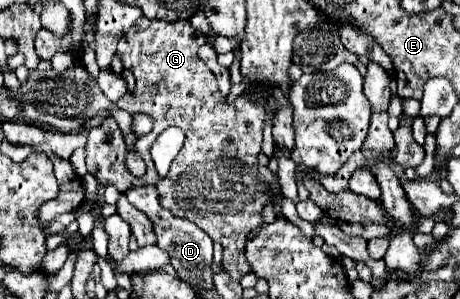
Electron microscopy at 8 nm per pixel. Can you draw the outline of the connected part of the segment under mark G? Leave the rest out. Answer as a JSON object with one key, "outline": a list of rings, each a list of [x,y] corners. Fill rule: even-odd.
{"outline":[[[142,18],[134,28],[130,28],[130,32],[126,32],[126,36],[122,36],[118,42],[118,54],[122,64],[134,72],[136,88],[132,94],[124,94],[117,106],[131,115],[137,112],[150,114],[154,120],[152,132],[138,138],[132,148],[146,162],[146,174],[142,178],[134,178],[128,172],[126,156],[130,148],[122,138],[114,138],[114,130],[108,130],[108,122],[98,128],[90,128],[86,142],[86,166],[102,186],[112,184],[120,192],[126,192],[132,186],[156,184],[158,194],[162,194],[170,204],[180,200],[178,186],[186,186],[184,182],[192,180],[192,210],[188,212],[178,206],[168,208],[174,208],[174,216],[188,218],[202,228],[212,242],[220,242],[224,246],[222,268],[238,280],[250,272],[250,264],[244,256],[244,242],[254,228],[264,224],[262,210],[266,204],[274,204],[278,176],[258,162],[258,154],[262,150],[262,124],[266,118],[262,100],[254,96],[254,90],[248,90],[234,102],[226,102],[218,92],[214,74],[198,58],[198,48],[202,44],[206,44],[206,36],[192,28],[184,18],[176,22]],[[168,126],[182,128],[186,140],[182,152],[172,162],[170,172],[160,178],[150,158],[150,148],[156,136]],[[212,186],[224,186],[224,212],[214,212],[212,200],[216,200],[216,190]]]}

